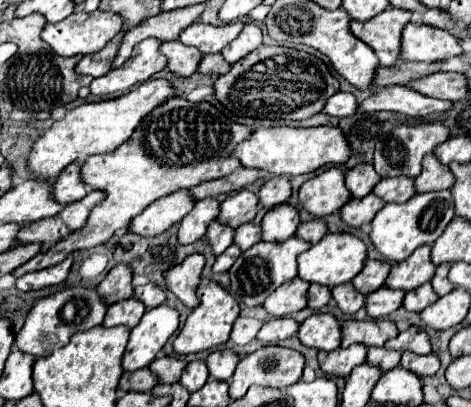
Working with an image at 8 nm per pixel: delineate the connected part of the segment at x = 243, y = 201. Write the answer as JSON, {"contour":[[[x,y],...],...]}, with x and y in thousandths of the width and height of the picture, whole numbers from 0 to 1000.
{"contour":[[[514,464],[514,469],[501,469],[501,474],[484,479],[467,499],[467,528],[459,533],[459,543],[501,563],[505,553],[535,543],[544,533],[544,523],[548,523],[544,474],[535,474],[527,464]]]}

